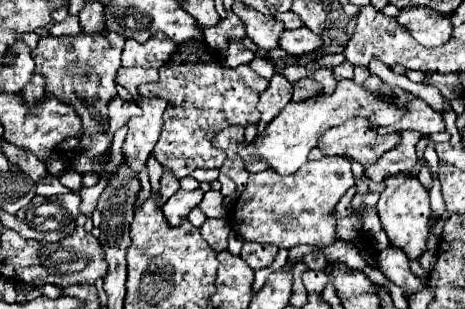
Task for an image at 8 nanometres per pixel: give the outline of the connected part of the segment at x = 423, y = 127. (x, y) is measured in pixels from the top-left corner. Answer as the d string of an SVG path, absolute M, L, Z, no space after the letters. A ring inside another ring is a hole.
M393 87L393 91L389 91L389 95L397 95L397 101L403 103L403 107L409 107L409 115L403 115L401 121L397 123L397 127L401 127L401 131L411 129L411 131L419 131L421 135L431 135L431 133L439 133L445 129L441 113L433 111L423 99L415 97L413 93L409 93L401 87Z

